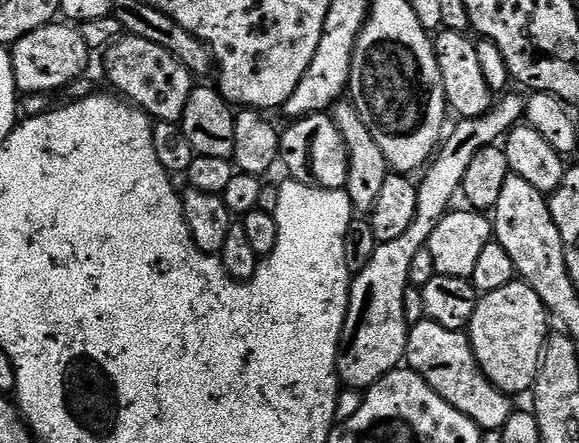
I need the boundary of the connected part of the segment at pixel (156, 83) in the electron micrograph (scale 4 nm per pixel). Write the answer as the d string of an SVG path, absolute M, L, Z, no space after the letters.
M124 35L102 53L103 68L118 93L134 107L142 108L152 121L163 121L178 125L185 114L185 102L193 87L191 71L169 50L157 46L157 42L148 42L145 38Z

